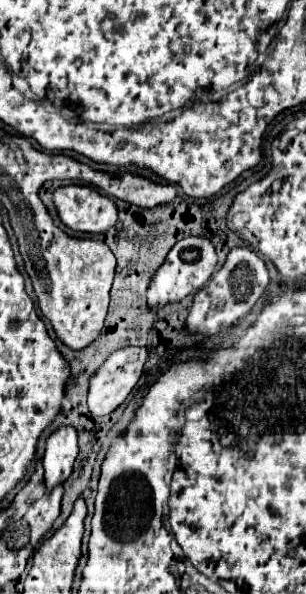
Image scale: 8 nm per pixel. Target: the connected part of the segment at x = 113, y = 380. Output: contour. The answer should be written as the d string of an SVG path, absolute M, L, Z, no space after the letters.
M124 347L114 351L90 379L88 407L94 415L110 415L142 376L148 347Z

